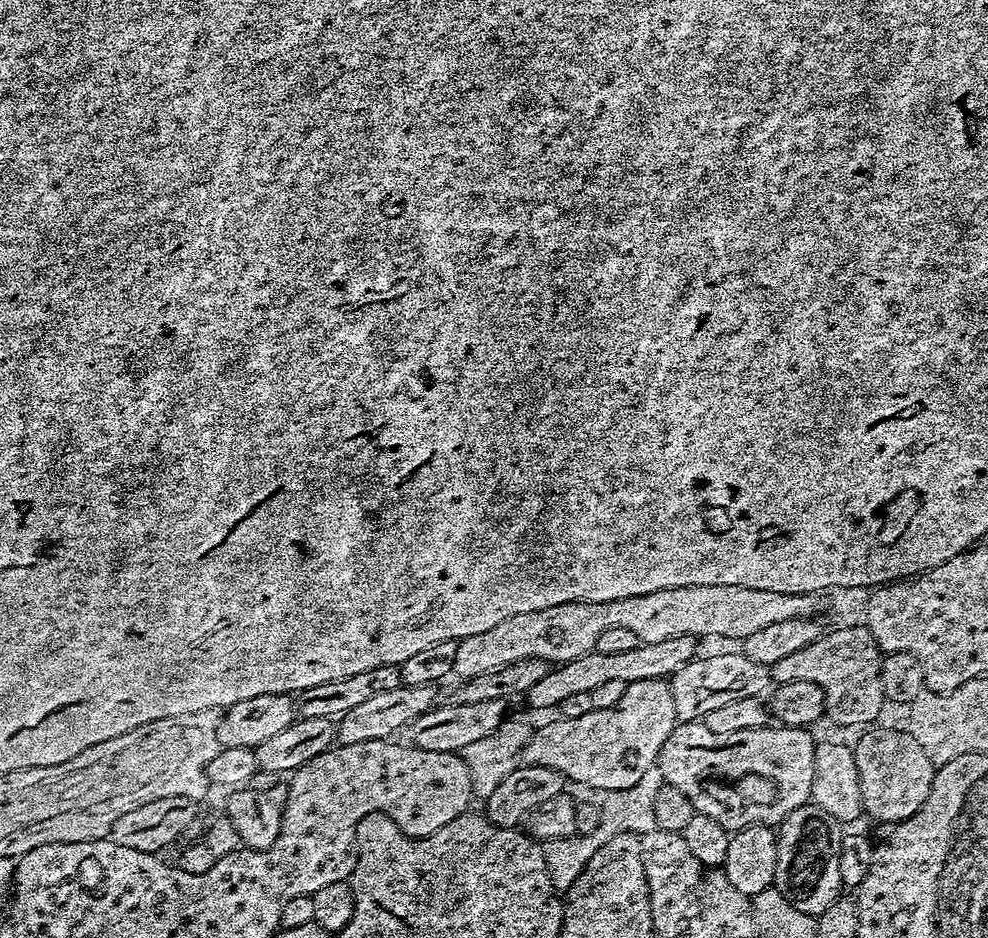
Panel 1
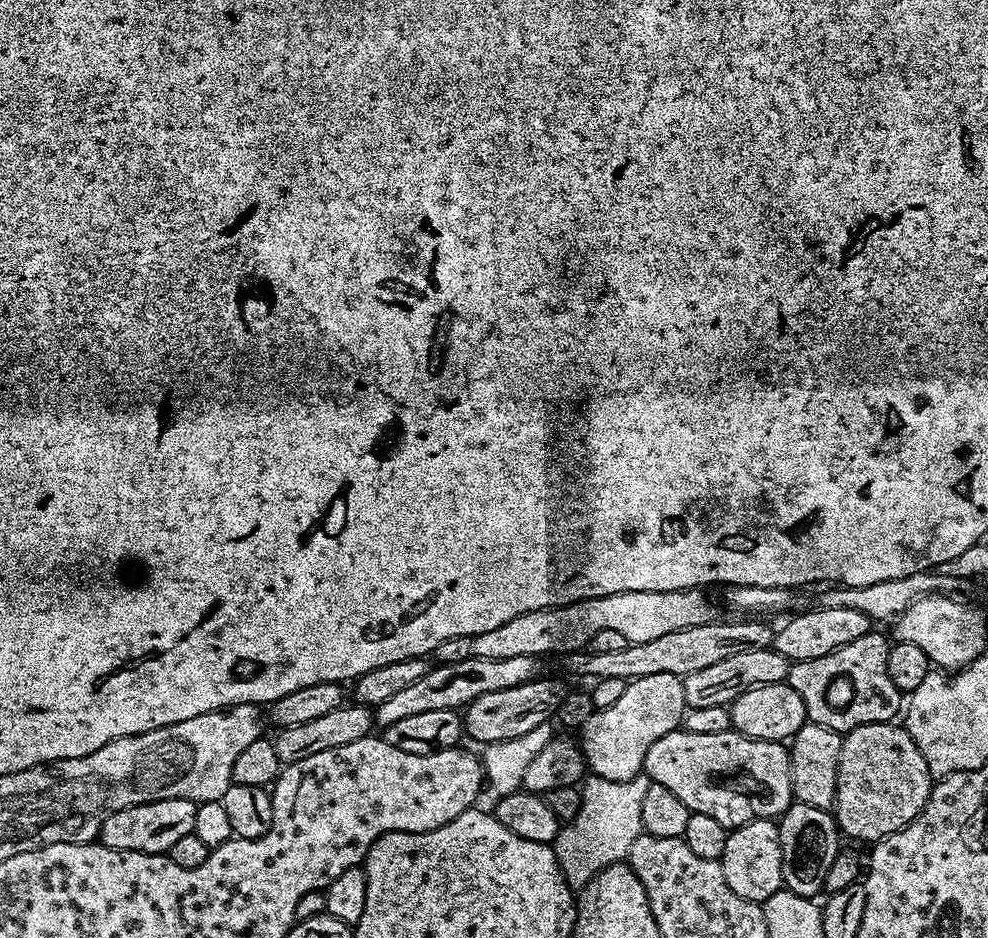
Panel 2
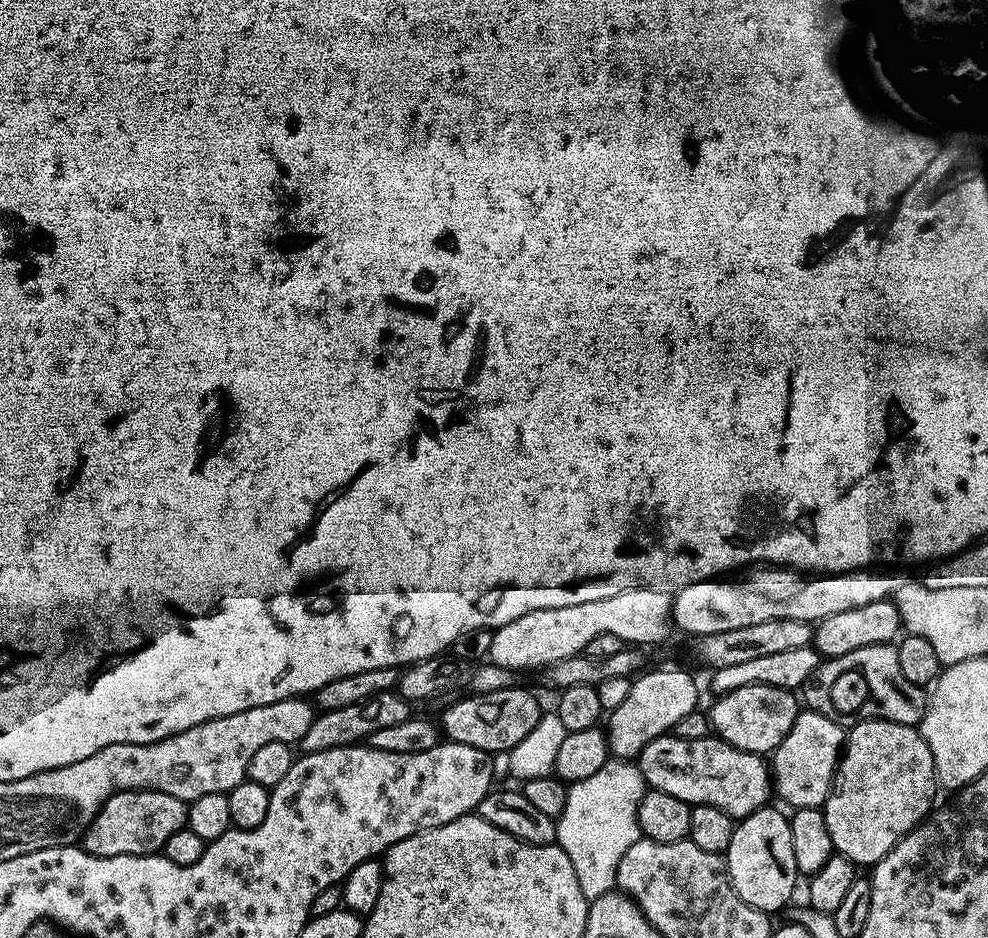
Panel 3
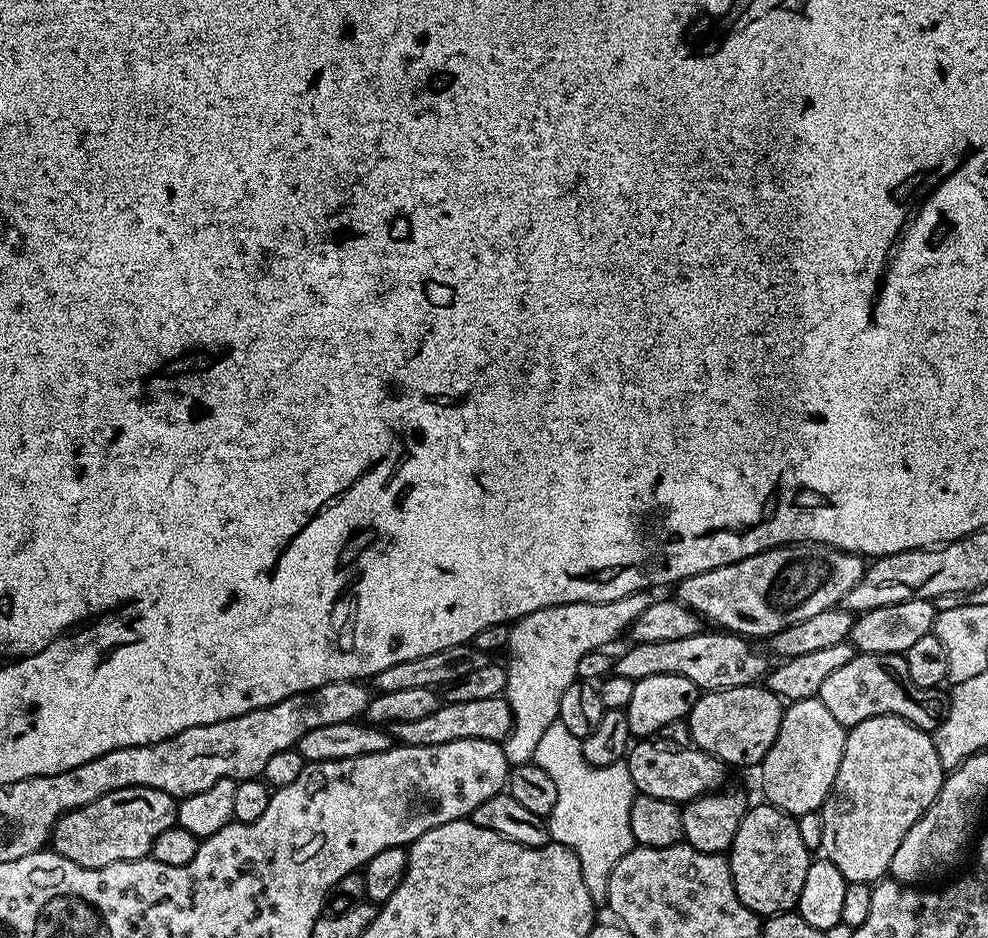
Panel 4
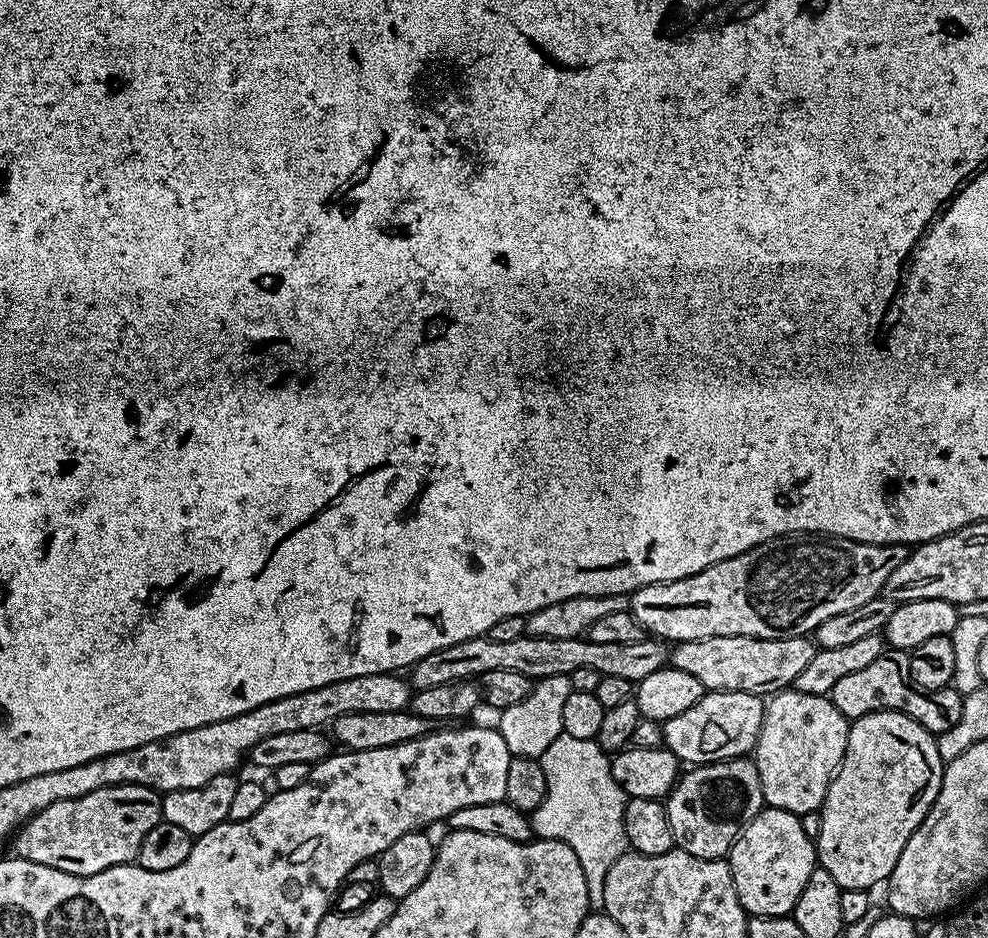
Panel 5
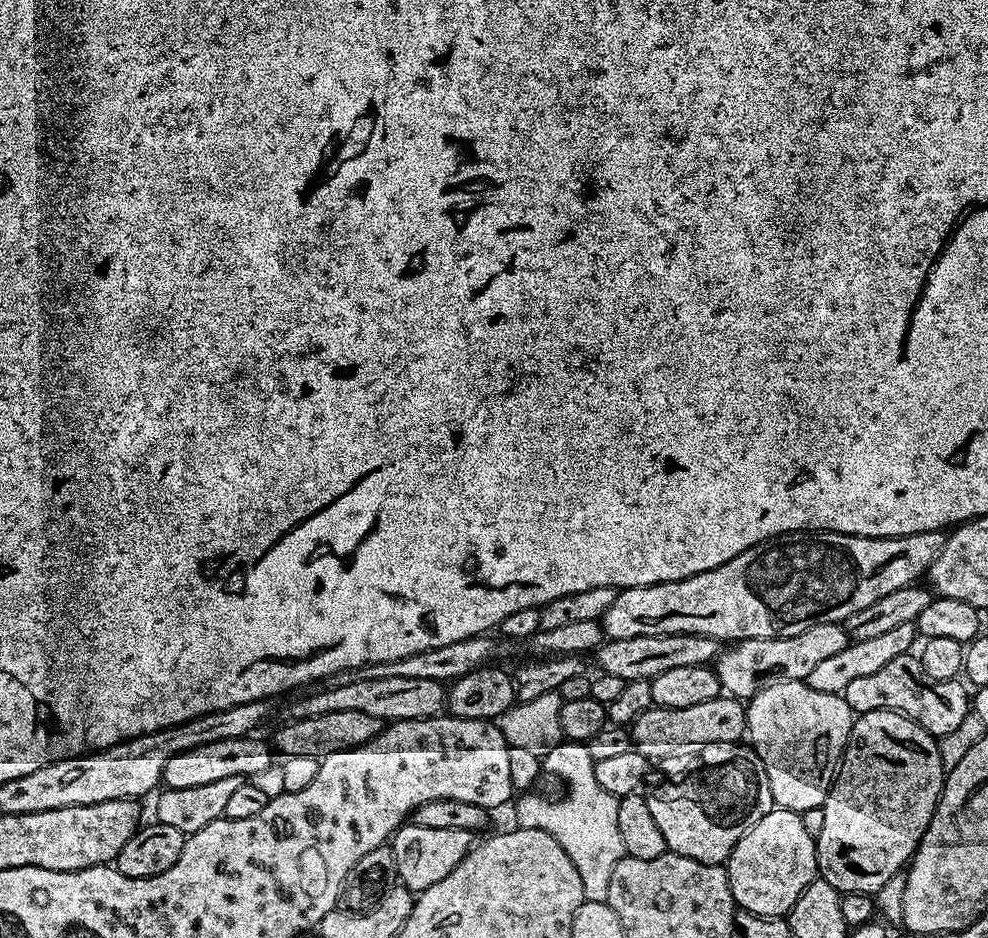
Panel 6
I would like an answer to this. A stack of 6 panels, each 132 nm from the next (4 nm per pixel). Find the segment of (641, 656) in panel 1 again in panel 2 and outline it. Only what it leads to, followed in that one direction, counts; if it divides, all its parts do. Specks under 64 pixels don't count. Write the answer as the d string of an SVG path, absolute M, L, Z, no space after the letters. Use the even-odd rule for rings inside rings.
M537 678L522 685L510 686L509 689L494 690L484 693L469 704L463 713L464 731L473 736L480 746L502 742L519 735L528 734L536 726L549 723L555 717L558 706L562 706L562 698L570 690L560 680L544 680Z

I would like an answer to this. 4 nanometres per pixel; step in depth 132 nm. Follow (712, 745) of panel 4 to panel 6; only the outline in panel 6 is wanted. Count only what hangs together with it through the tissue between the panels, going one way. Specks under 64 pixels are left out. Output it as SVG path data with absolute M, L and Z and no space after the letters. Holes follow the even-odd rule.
M727 695L715 696L710 702L698 702L698 706L681 708L657 708L646 710L630 726L632 742L649 762L675 757L679 748L688 748L712 742L740 742L745 739L748 714L741 701Z

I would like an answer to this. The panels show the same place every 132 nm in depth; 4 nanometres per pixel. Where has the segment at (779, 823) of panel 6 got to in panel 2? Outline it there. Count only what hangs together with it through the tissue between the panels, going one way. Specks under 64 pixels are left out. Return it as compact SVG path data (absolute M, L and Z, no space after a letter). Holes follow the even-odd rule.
M749 819L741 828L733 828L726 838L726 850L721 854L722 874L730 882L730 890L747 900L766 901L782 888L782 846L779 827L771 819Z

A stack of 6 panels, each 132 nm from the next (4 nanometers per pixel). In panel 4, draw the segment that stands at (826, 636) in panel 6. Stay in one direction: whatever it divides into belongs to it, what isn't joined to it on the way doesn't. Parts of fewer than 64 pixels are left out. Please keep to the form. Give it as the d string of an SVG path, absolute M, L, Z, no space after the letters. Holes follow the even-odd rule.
M701 630L692 637L668 642L633 643L614 660L615 675L634 681L658 674L674 674L690 678L694 686L704 692L721 692L738 686L754 684L765 679L770 663L755 648L751 639L723 630Z

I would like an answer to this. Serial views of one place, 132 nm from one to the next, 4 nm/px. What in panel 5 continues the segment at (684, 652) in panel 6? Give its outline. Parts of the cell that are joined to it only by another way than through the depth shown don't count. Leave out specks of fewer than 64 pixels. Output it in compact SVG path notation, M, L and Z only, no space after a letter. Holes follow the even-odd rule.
M579 635L574 638L544 638L544 675L541 678L571 676L574 670L598 670L598 674L609 677L626 678L639 682L646 674L662 670L669 663L670 648L659 638L645 638L638 642L597 643Z

